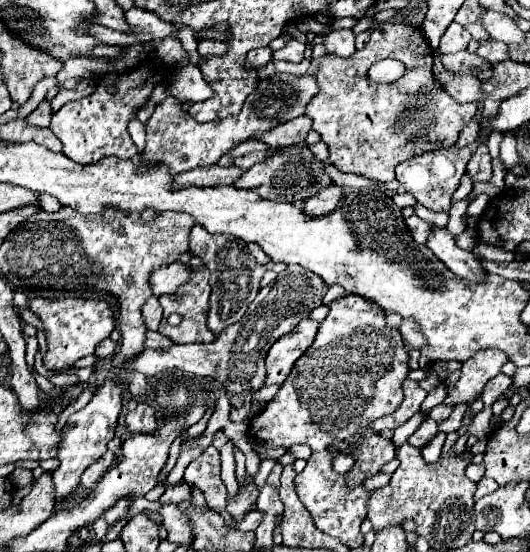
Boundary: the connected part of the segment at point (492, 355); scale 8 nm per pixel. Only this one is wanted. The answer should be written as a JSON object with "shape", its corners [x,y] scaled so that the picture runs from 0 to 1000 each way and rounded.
{"shape":[[[919,630],[892,641],[881,656],[874,656],[870,685],[858,696],[855,710],[840,721],[840,732],[851,732],[851,725],[858,732],[870,732],[870,728],[889,728],[904,721],[915,692],[934,685],[945,674],[945,663],[953,656],[957,656],[957,645],[934,630]]]}

